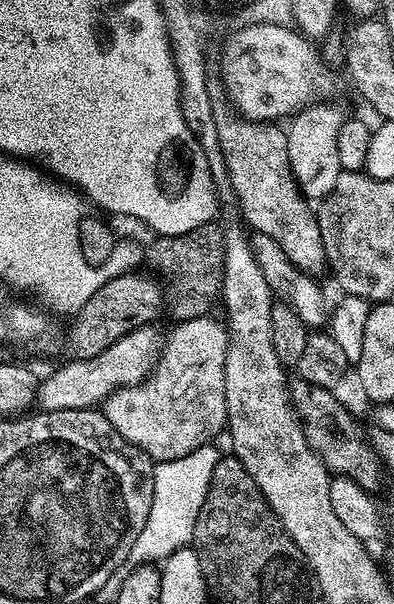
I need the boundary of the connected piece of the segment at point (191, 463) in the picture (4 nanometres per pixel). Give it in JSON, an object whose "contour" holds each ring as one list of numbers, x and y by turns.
{"contour":[[214,443,201,445,188,455,180,455,180,459,155,464,152,507,144,528,140,530,140,535,136,535,136,543,132,543,132,551,128,551,124,559,121,568,123,574,131,573,139,565,161,563,177,549,185,549,193,542,196,519,204,507,212,471,220,456,216,446]]}

